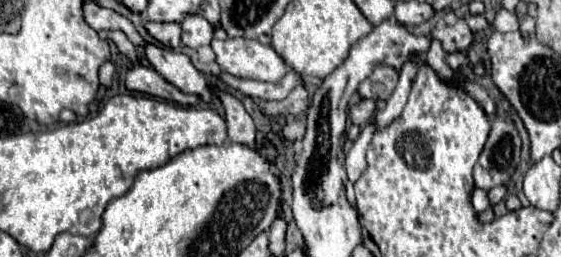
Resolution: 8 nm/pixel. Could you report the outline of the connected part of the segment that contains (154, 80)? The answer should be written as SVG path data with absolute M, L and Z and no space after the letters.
M135 65L133 69L129 69L129 73L125 77L125 87L129 91L161 97L167 101L175 101L179 105L197 105L199 103L197 95L181 93L175 85L165 81L155 69L151 69L147 65Z

